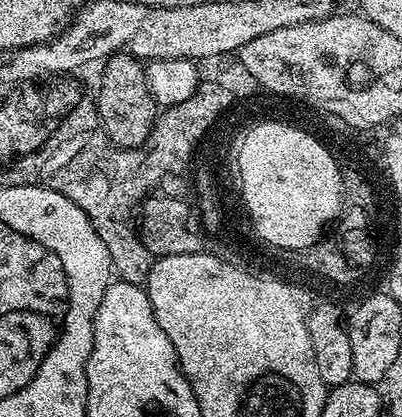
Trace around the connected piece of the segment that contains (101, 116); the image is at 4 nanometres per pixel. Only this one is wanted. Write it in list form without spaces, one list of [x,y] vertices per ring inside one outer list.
[[[121,51],[105,58],[101,71],[102,88],[94,104],[102,130],[122,149],[143,144],[158,118],[156,99],[143,62],[131,53]]]

